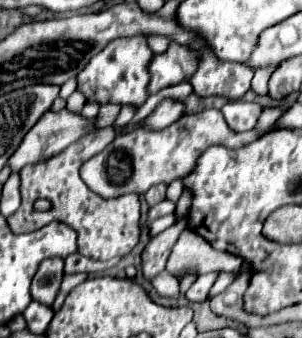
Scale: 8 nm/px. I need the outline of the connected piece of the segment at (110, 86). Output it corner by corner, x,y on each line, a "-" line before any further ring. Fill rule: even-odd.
124,37
108,43
102,53
98,53
76,77
76,89
86,97
86,103
116,103
116,105
132,105
140,109
148,99
148,83
150,73
148,65
154,53
150,51
144,37

